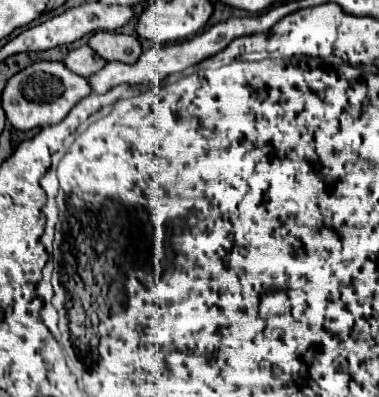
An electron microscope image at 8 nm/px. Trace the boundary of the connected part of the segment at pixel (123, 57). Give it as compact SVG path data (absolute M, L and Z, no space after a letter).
M96 32L88 40L88 46L106 62L134 64L142 52L136 36L116 34L116 32Z

